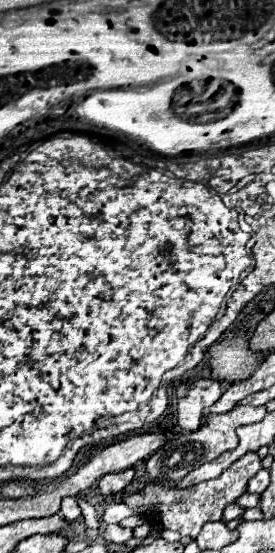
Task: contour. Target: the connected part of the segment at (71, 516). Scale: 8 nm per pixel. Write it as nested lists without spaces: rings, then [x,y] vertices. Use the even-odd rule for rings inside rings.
[[[64,498],[64,500],[62,500],[62,510],[60,510],[60,514],[62,514],[66,520],[74,522],[74,520],[80,516],[80,506],[78,506],[76,498]]]

